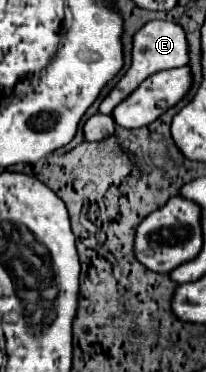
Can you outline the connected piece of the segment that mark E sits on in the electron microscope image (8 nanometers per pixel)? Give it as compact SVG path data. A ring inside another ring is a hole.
M150 21L146 23L136 35L134 35L134 49L132 49L132 67L128 69L128 73L118 81L118 85L108 93L108 97L102 101L100 105L100 113L112 113L114 107L124 101L144 79L148 79L150 75L164 71L164 69L174 69L174 67L182 67L188 65L190 57L188 57L188 39L184 29L178 23L172 21Z

